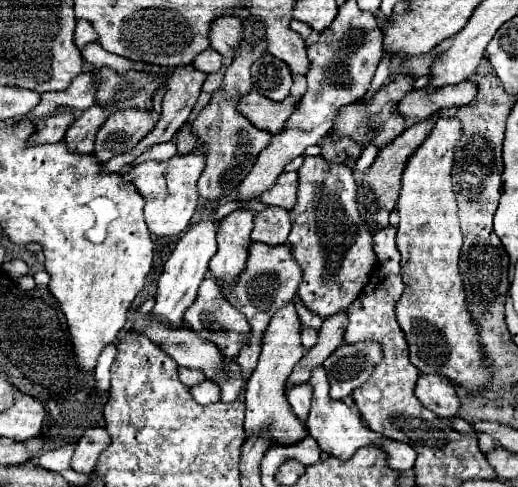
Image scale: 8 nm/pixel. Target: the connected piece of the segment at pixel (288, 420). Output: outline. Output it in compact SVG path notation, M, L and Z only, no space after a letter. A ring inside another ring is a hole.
M290 302L272 316L262 338L262 352L258 358L258 366L246 384L246 422L244 422L246 436L272 434L274 444L294 444L306 438L308 432L304 424L292 414L288 400L284 396L284 382L288 380L292 368L298 364L302 356L304 346L300 344L300 320L294 304Z

